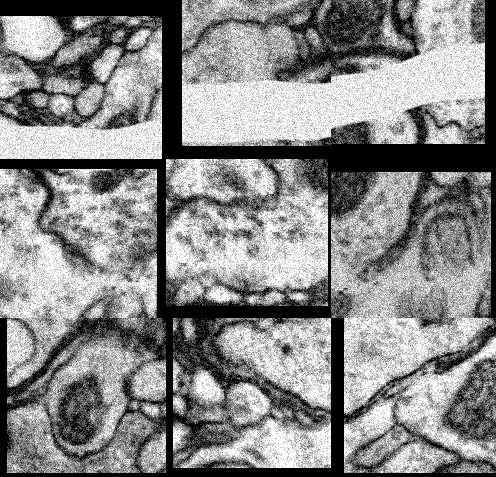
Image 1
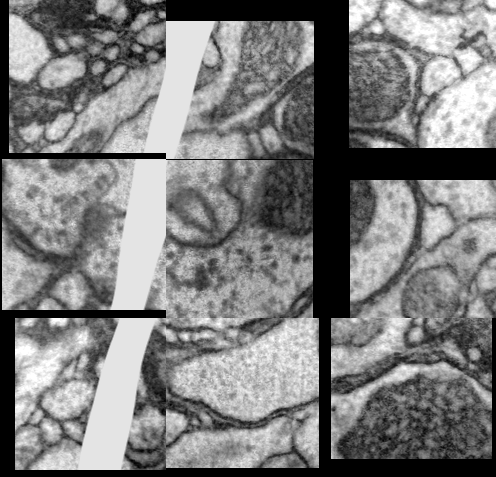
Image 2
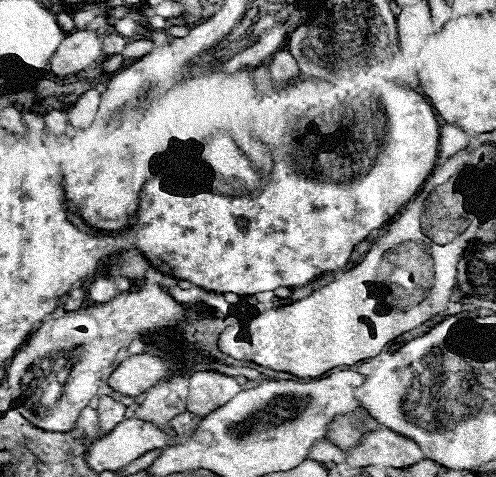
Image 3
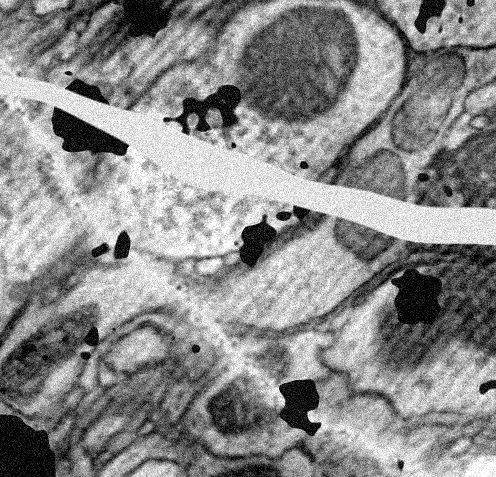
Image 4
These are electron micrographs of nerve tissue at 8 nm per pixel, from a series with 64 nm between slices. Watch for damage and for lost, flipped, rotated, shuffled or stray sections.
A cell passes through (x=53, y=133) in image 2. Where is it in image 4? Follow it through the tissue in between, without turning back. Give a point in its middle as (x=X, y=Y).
(x=67, y=47)

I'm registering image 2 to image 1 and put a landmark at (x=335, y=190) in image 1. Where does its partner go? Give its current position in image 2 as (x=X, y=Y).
(x=300, y=201)

